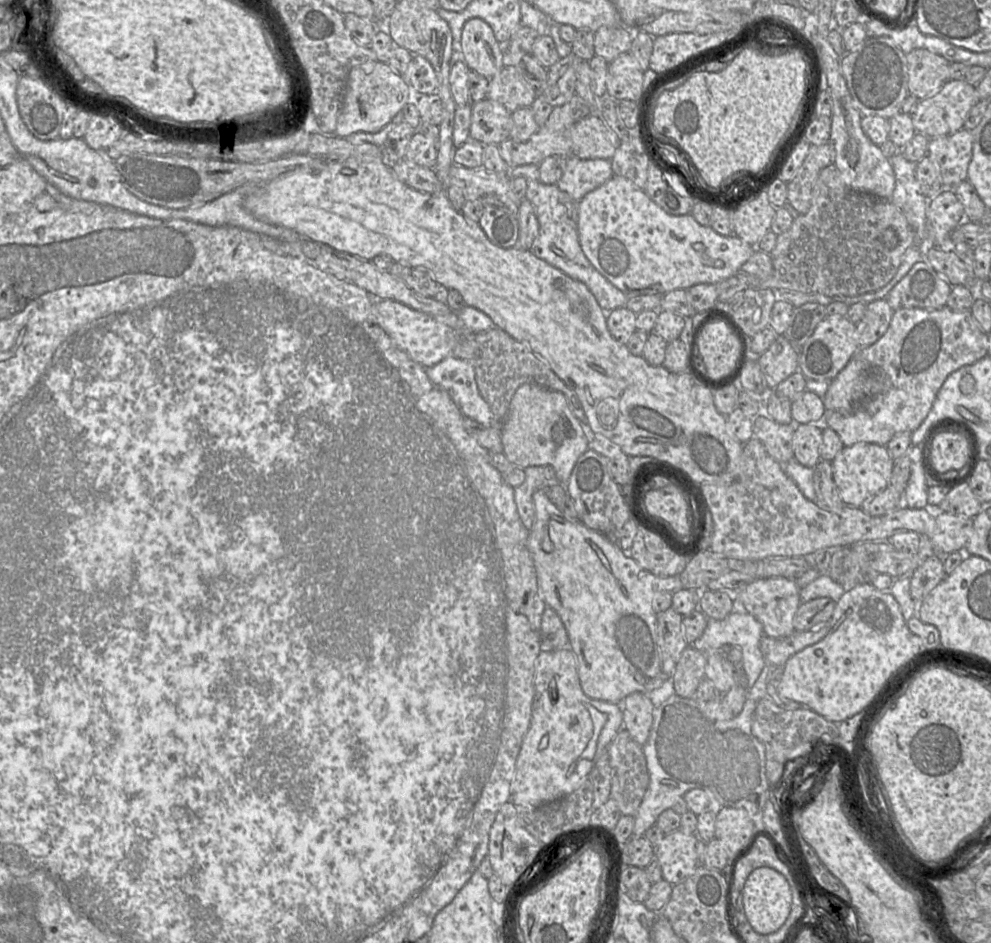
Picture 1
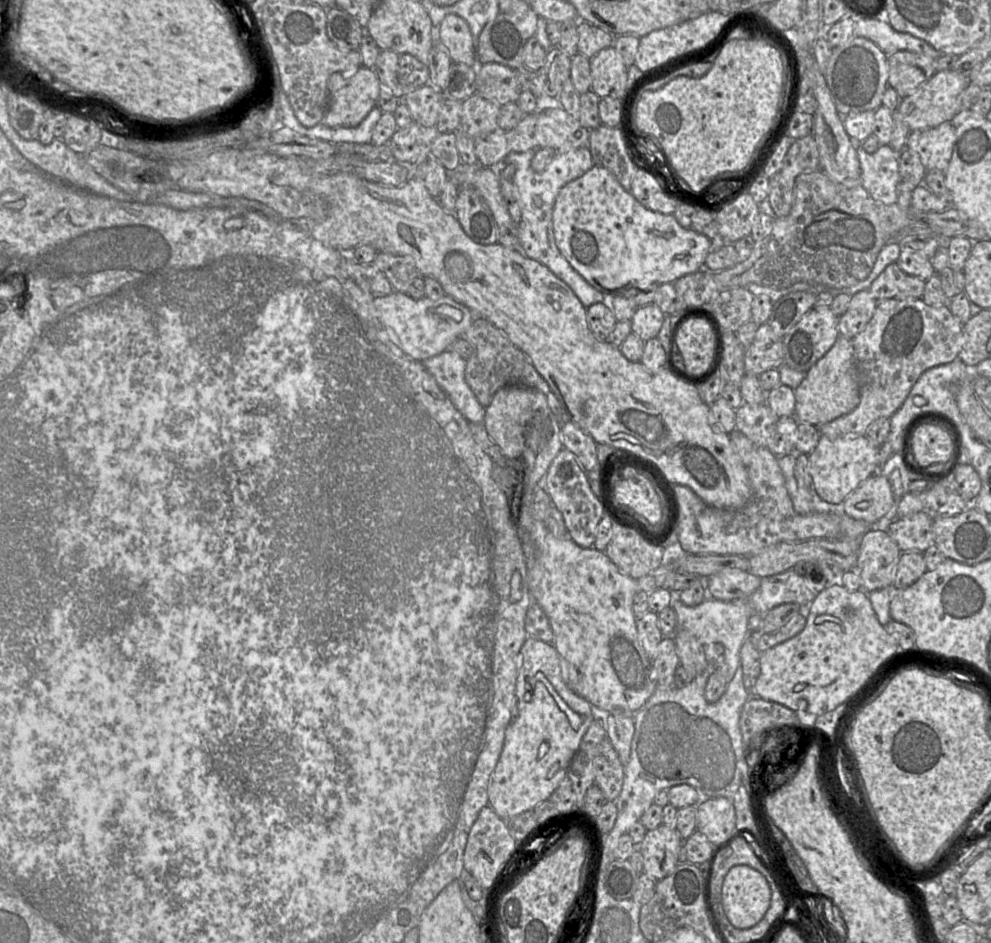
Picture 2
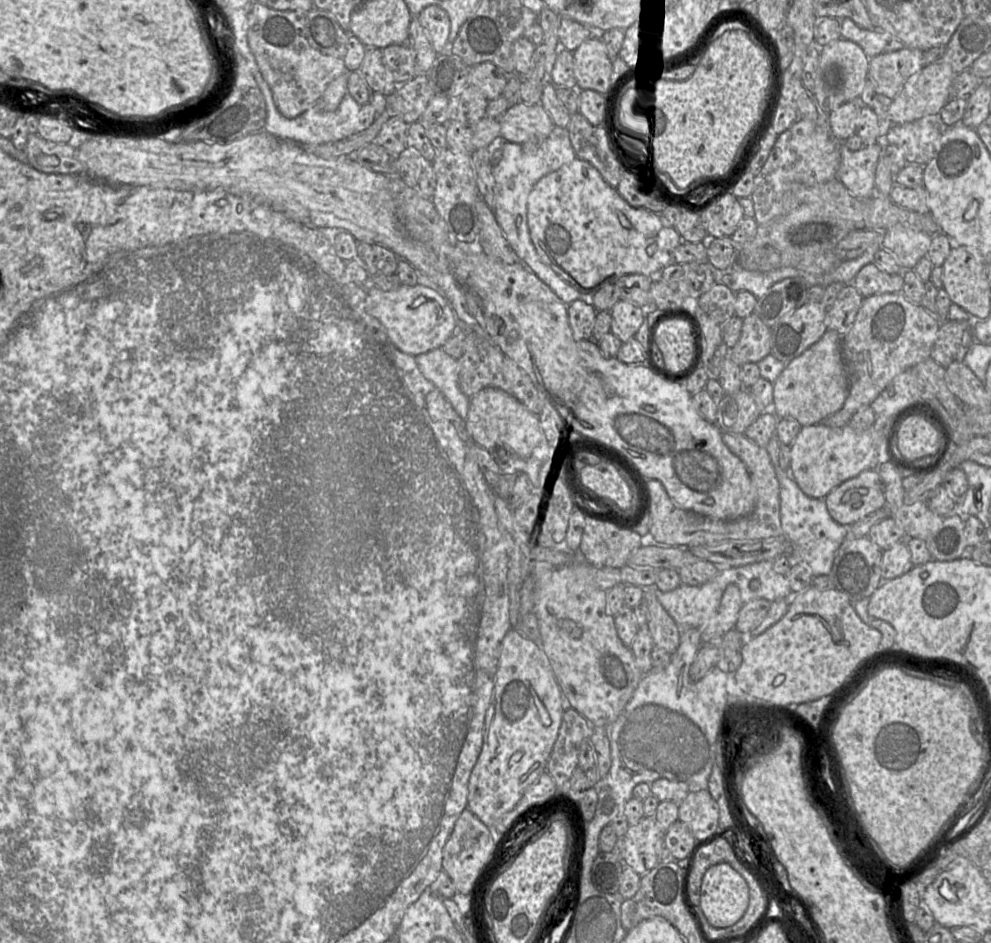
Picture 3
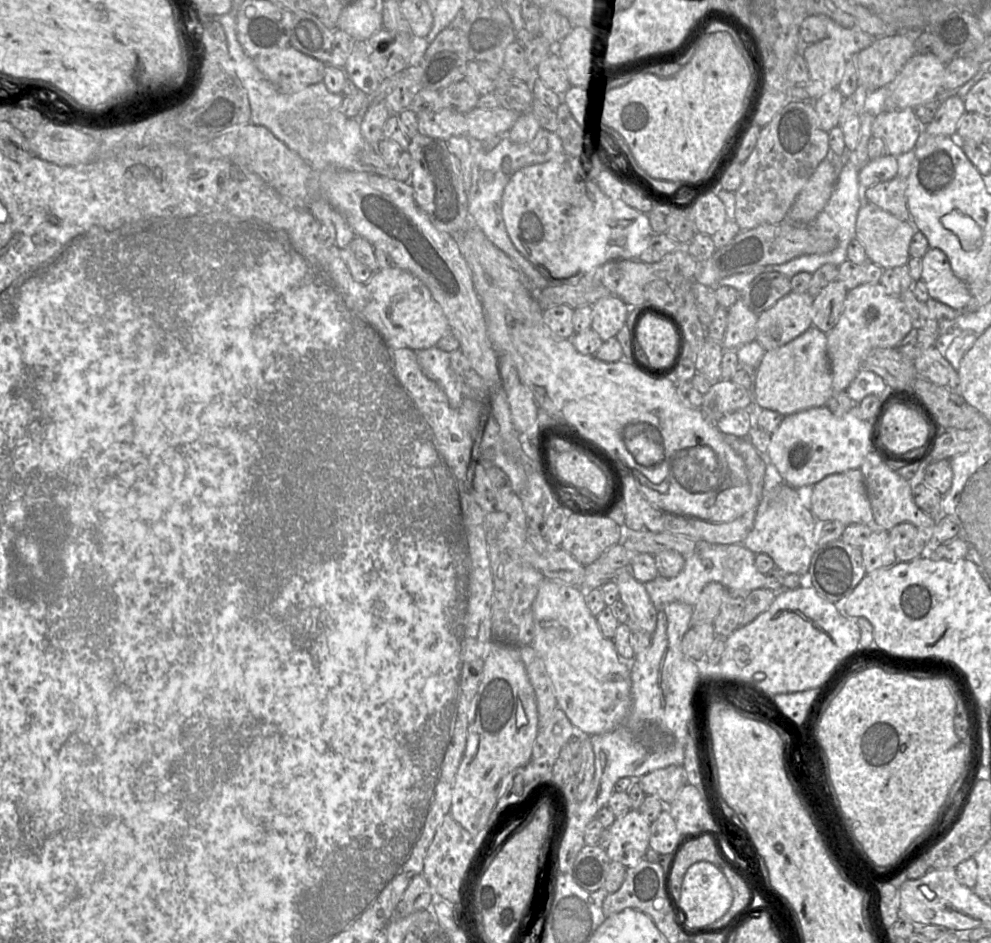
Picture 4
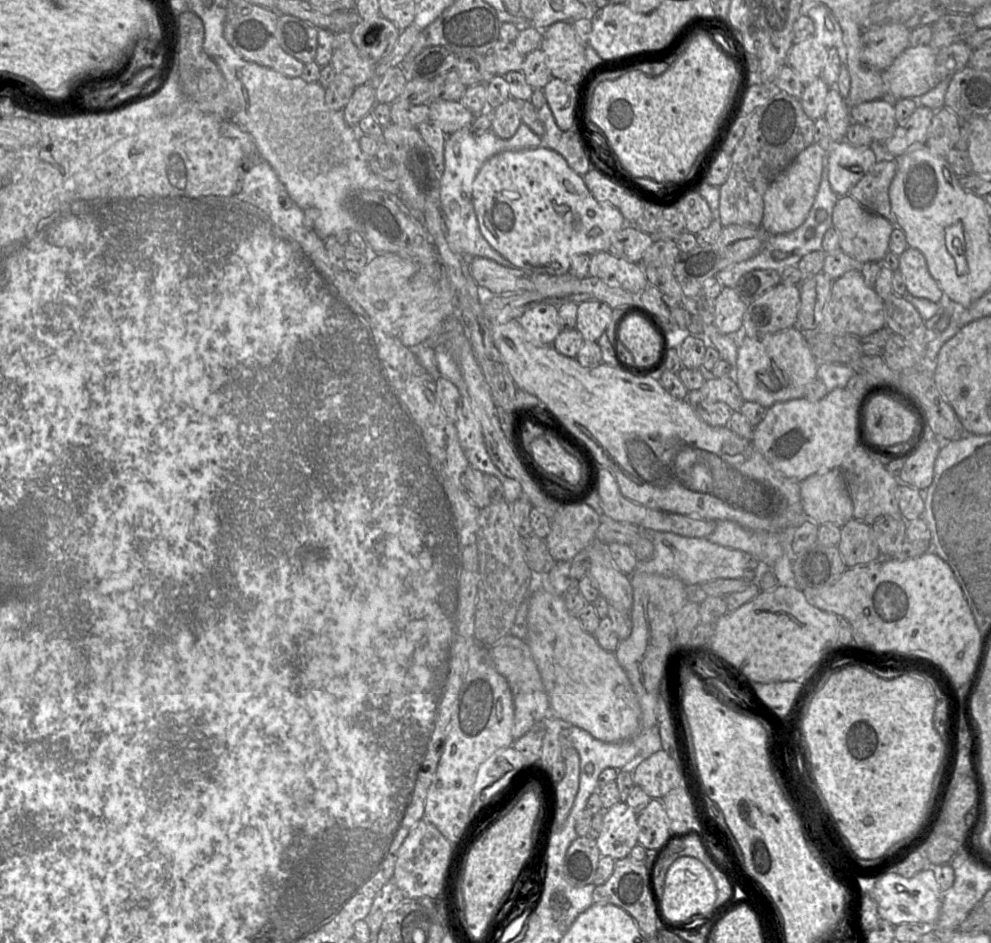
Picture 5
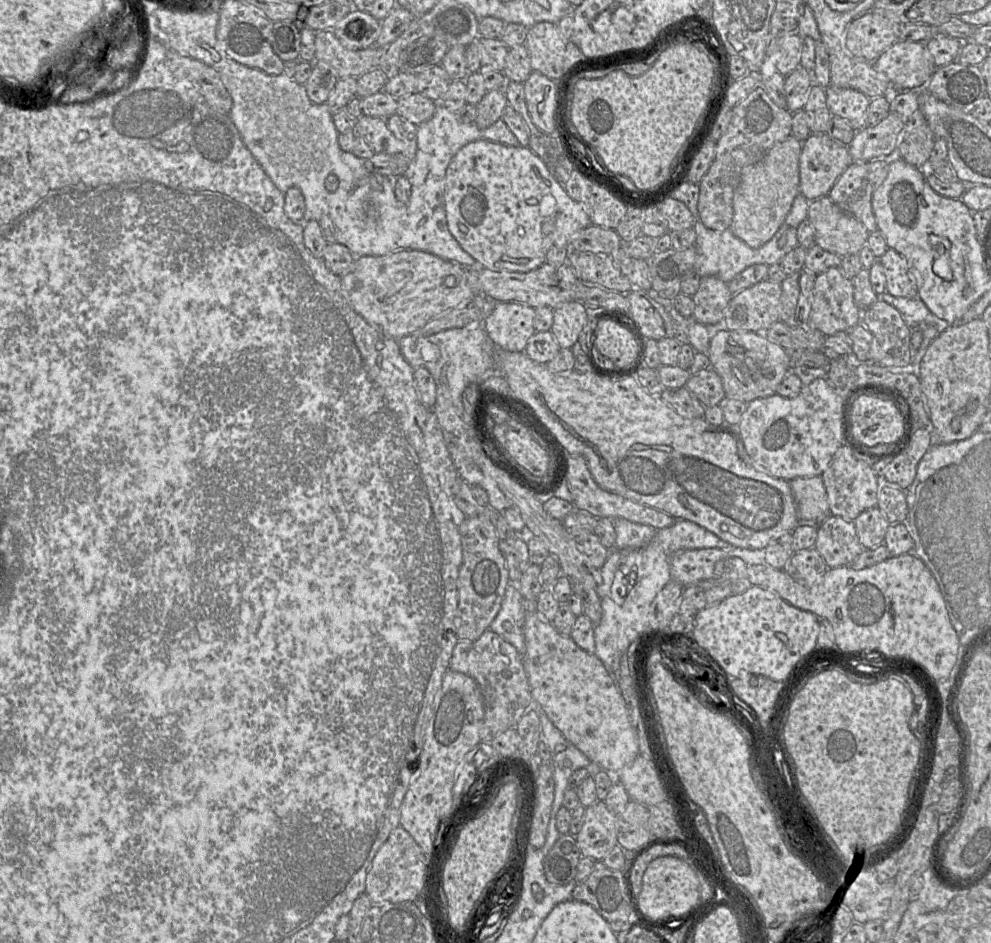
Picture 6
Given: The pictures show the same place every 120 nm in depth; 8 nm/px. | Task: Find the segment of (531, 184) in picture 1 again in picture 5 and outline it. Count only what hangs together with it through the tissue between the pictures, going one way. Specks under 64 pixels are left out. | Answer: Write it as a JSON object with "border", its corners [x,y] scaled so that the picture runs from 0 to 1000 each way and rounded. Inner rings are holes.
{"border":[[[526,131],[516,146],[506,146],[495,139],[479,143],[473,137],[465,137],[451,143],[448,158],[448,183],[443,205],[443,218],[450,239],[450,256],[456,266],[475,273],[492,274],[512,282],[512,278],[493,260],[484,245],[476,217],[476,195],[487,174],[495,166],[509,160],[544,156],[547,154],[547,146],[530,131]]]}

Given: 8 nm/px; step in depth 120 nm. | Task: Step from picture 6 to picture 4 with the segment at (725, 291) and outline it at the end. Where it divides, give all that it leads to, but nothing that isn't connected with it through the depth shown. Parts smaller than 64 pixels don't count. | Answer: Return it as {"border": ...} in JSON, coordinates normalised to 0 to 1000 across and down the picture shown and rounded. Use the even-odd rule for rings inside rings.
{"border":[[[746,317],[734,328],[734,348],[729,367],[743,371],[747,367],[763,362],[764,335]]]}

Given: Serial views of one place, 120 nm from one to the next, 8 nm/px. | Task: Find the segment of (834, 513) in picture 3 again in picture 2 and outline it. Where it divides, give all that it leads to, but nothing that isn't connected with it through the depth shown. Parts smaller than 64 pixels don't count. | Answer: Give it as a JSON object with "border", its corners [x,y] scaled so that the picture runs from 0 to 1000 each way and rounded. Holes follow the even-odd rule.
{"border":[[[883,503],[871,510],[851,531],[855,547],[882,555],[896,545],[904,533],[895,506]]]}

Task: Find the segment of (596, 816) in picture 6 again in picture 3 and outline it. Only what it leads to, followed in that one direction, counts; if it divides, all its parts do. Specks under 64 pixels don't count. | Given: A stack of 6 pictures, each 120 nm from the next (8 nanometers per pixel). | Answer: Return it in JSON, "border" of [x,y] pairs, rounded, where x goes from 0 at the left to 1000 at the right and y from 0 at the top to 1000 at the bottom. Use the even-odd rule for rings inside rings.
{"border":[[[650,865],[643,874],[637,875],[629,887],[628,913],[646,929],[650,929],[661,918],[667,915],[667,906],[670,900],[670,887],[661,866]]]}

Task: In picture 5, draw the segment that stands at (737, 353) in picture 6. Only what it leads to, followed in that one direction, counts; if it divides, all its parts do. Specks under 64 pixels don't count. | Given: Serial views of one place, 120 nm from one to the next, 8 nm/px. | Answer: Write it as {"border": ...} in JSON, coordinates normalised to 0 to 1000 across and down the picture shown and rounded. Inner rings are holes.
{"border":[[[804,347],[788,350],[765,358],[751,357],[745,367],[742,402],[752,425],[775,433],[782,427],[810,422],[813,410],[824,402],[825,385],[813,362],[812,353]]]}

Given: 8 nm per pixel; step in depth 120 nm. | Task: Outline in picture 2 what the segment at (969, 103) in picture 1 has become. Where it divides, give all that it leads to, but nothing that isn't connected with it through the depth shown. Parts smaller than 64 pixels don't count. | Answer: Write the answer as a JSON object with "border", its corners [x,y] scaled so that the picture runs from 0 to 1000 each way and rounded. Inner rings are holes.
{"border":[[[960,74],[946,75],[938,84],[915,103],[910,104],[904,119],[918,139],[943,136],[959,130],[971,117],[971,103],[978,84]]]}

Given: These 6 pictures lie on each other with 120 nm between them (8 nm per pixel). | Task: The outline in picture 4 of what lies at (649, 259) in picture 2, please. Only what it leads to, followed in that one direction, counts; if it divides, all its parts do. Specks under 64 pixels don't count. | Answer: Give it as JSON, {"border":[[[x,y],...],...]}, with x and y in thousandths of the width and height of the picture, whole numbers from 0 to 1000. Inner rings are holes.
{"border":[[[570,161],[549,173],[521,181],[508,204],[507,228],[511,245],[521,264],[555,301],[582,301],[589,292],[615,277],[644,276],[660,248],[653,227],[609,206],[585,171]]]}

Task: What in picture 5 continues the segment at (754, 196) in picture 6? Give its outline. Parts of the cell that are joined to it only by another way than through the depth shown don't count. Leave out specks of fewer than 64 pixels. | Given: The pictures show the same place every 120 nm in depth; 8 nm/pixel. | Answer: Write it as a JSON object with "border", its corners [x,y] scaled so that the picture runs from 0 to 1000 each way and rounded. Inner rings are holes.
{"border":[[[824,153],[813,157],[775,198],[770,208],[768,241],[777,249],[797,247],[813,233],[824,208],[832,178],[832,160]]]}

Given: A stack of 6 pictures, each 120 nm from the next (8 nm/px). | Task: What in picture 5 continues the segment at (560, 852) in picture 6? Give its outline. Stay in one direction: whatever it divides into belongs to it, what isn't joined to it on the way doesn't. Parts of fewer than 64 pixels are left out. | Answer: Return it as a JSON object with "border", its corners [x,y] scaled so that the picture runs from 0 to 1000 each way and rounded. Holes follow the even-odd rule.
{"border":[[[581,889],[573,898],[569,910],[569,930],[579,940],[597,937],[606,909],[601,891]]]}

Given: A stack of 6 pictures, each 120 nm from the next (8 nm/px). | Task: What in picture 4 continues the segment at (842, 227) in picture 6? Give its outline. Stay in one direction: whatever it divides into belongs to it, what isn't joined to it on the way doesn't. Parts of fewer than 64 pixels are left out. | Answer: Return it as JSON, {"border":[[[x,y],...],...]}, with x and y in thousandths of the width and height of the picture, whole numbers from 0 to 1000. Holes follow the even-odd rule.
{"border":[[[873,213],[867,223],[864,235],[864,255],[871,261],[877,277],[891,285],[911,283],[919,275],[917,265],[925,246],[919,234],[911,234],[900,227]]]}

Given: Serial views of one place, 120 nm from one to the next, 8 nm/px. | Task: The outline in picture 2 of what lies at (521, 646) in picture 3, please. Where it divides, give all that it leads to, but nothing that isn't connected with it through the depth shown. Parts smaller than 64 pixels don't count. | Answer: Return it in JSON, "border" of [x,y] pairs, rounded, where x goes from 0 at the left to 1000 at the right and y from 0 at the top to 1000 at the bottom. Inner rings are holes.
{"border":[[[534,674],[524,692],[521,739],[522,759],[511,772],[509,791],[491,836],[492,855],[509,870],[533,860],[554,846],[569,826],[595,769],[600,765],[609,768],[616,758],[576,732],[568,718],[566,699],[557,682]]]}

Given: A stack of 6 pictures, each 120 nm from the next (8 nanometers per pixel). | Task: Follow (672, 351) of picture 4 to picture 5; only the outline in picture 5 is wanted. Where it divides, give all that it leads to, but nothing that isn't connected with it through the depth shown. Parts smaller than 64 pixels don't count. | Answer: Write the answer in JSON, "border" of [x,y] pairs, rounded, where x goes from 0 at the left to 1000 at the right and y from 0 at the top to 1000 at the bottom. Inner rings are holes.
{"border":[[[637,334],[623,349],[623,367],[629,367],[642,387],[664,388],[672,373],[669,353],[647,334]]]}

